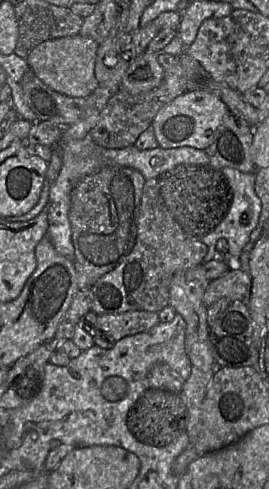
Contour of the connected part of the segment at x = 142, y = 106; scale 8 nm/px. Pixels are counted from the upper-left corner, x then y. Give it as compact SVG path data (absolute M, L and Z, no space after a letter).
M157 52L157 59L164 70L160 85L150 91L132 95L124 89L112 96L100 113L99 119L90 131L92 140L109 149L121 149L133 146L142 132L144 132L155 118L158 111L173 99L187 90L185 70L179 56Z

